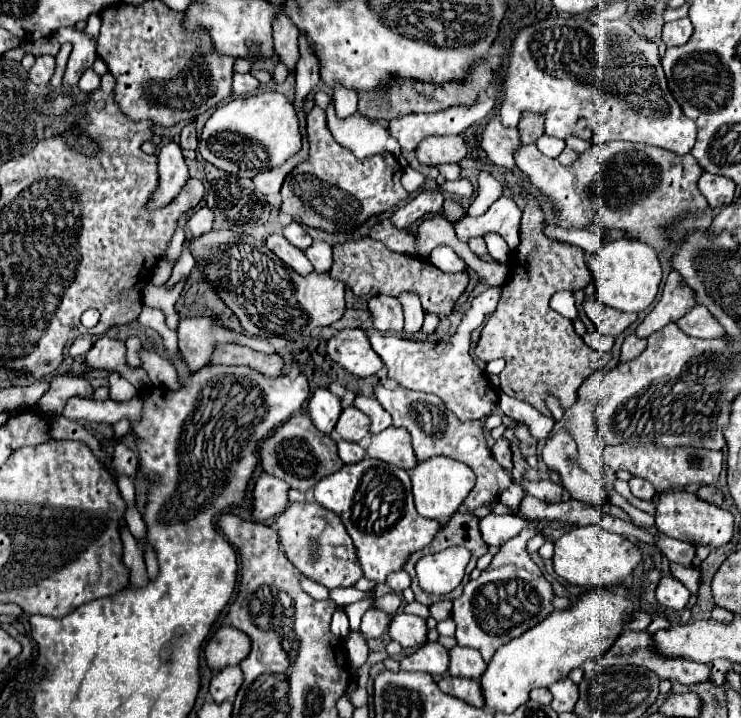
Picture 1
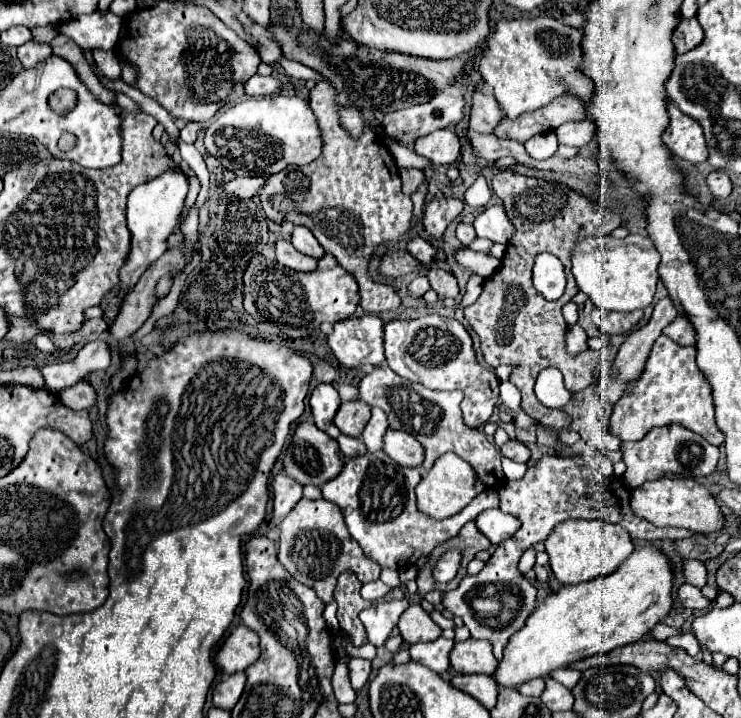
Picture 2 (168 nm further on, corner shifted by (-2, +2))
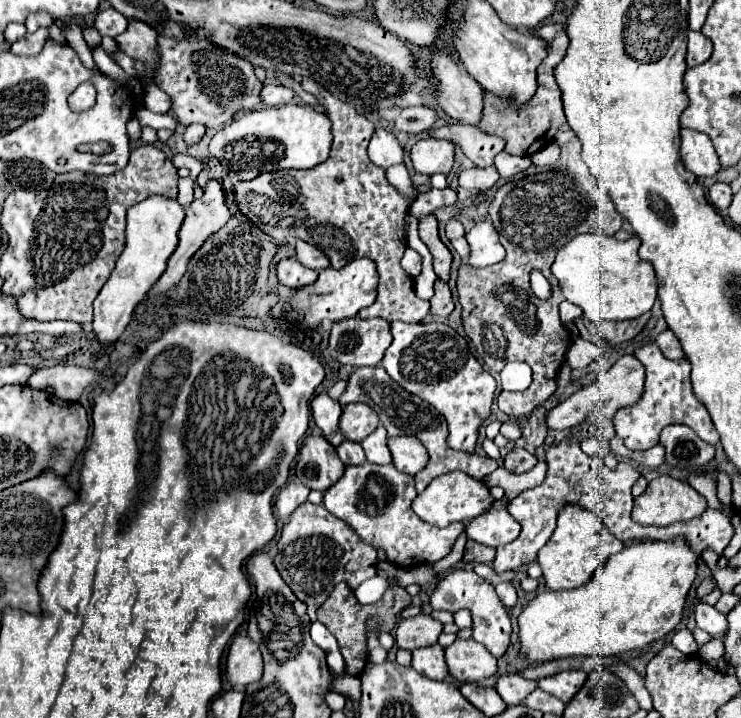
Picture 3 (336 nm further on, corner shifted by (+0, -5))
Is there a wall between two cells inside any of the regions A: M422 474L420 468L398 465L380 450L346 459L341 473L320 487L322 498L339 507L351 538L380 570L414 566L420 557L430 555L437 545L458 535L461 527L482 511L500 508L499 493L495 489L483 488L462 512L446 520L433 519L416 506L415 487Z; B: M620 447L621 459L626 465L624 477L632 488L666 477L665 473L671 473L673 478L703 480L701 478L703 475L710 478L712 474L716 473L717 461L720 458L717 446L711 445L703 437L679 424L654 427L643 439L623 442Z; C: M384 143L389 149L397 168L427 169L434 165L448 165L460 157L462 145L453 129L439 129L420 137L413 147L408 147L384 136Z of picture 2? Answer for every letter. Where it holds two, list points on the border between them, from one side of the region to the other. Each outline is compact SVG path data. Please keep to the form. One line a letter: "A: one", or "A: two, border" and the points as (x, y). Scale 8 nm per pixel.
A: one
B: one
C: two, border (411, 148), (423, 156), (434, 164)

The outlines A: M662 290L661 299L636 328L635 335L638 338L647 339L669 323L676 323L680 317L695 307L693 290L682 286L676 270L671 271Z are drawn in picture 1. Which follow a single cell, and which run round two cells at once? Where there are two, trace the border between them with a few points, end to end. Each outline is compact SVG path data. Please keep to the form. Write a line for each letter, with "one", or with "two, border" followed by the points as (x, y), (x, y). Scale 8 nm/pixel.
A: one

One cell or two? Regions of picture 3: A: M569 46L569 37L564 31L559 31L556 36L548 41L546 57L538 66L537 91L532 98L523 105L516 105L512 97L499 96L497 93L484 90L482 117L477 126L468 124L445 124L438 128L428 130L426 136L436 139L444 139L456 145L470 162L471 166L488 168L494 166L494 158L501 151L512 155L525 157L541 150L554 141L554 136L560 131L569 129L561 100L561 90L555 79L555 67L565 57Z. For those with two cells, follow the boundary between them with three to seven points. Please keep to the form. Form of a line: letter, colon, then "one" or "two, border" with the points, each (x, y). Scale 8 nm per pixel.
A: two, border (475, 126), (486, 133), (499, 136), (503, 140), (504, 150)

